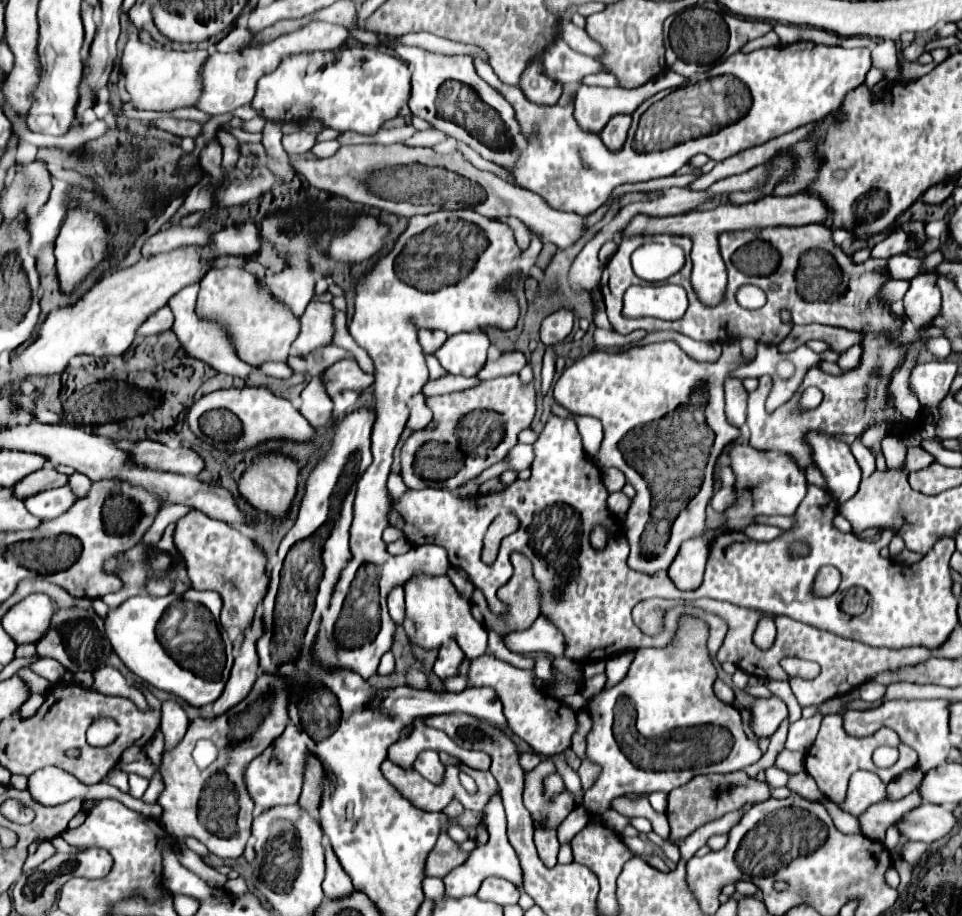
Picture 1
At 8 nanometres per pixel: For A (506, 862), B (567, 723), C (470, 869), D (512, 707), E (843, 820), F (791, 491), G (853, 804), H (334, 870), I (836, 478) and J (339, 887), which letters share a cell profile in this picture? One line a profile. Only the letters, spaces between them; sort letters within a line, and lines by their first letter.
A C
B D
E
F
G
H J
I

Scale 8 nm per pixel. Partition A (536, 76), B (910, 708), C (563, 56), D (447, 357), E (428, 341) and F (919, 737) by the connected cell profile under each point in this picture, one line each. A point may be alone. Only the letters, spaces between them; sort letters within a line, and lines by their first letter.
A
B F
C
D
E

